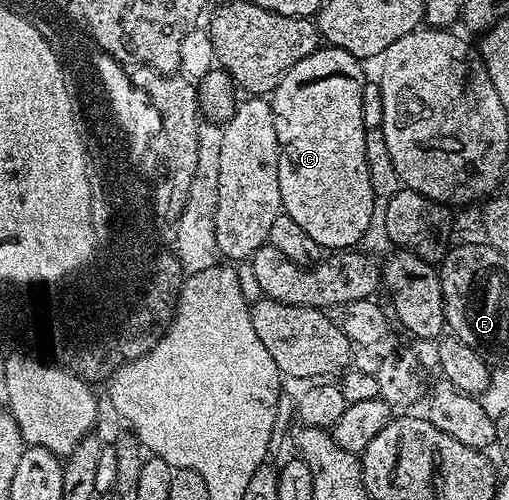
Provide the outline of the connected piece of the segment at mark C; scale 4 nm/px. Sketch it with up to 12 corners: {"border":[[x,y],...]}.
{"border":[[320,47],[269,97],[283,213],[370,231],[363,65]]}

